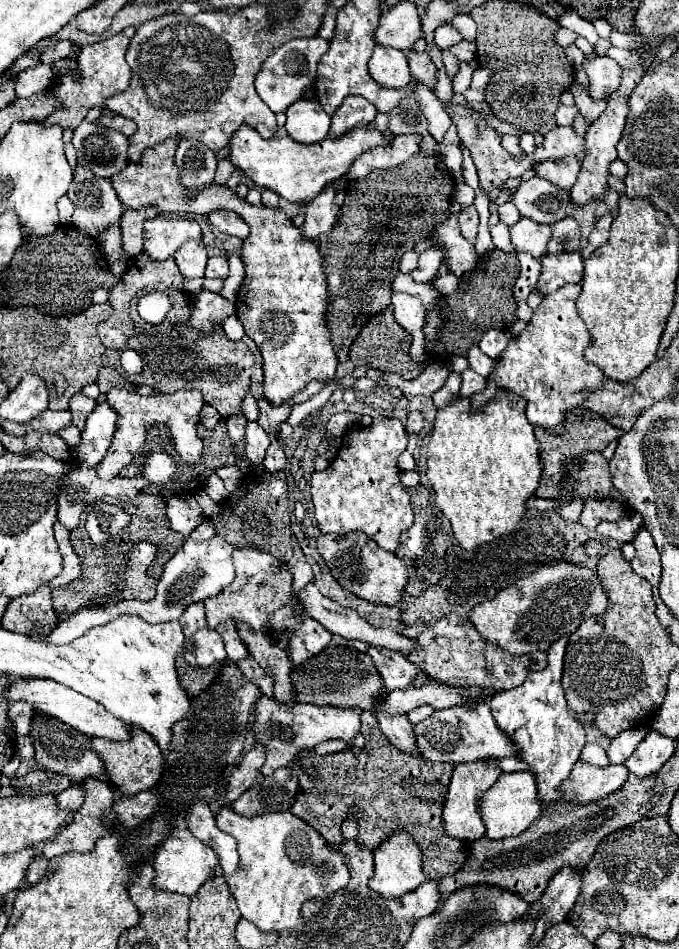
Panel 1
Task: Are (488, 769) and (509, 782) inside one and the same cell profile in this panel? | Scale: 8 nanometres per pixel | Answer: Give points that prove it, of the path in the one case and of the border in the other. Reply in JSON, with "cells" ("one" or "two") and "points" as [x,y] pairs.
{"cells":"two","points":[[485,836],[486,824],[482,817],[480,801],[484,798],[486,791],[496,781],[499,781],[500,775],[503,772]]}

